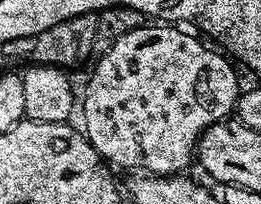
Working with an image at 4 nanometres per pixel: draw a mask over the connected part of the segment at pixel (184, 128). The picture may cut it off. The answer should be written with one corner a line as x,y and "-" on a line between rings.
157,26
157,27
161,28
133,28
130,30
130,32
123,33
122,36
119,37
118,40
115,41
114,44
111,45
110,48
107,49
106,52
102,54
101,61
99,61
98,64
94,66
93,73
91,73
89,76
89,85
87,85
85,88
85,101
83,101
82,104
80,101
79,104
79,116
81,112
82,118
85,119
85,128
83,127
83,135
85,139
91,142
91,146
96,152
99,153
101,159
108,162
110,165
116,166
116,164
118,164
118,166
121,168
137,168
133,170
140,170
142,173
145,174
181,174
186,171
185,167
187,167
189,163
191,165
194,163
195,149
197,147
197,142
198,140
201,139
202,134
205,132
205,129
209,128
213,124
222,123
222,121
224,121
226,117
228,117
225,115
227,115
228,112
230,115
230,113
232,113
234,109
236,109
237,97
239,95
239,87
237,88
237,72
235,69
232,68
232,66
234,67
234,65
231,63
230,57
228,55
222,54
220,51
218,51
216,47
213,47
214,49
208,48
208,46
204,44
204,42
206,43
204,39
201,39
202,41
196,40
196,38
193,37
191,33
184,32
184,30
181,29
184,27
181,26

